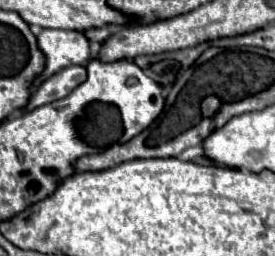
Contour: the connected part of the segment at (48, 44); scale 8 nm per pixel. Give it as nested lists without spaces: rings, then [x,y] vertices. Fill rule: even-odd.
[[[43,29],[37,35],[37,47],[45,55],[45,69],[33,79],[33,87],[69,65],[83,65],[89,59],[89,41],[79,31]]]

